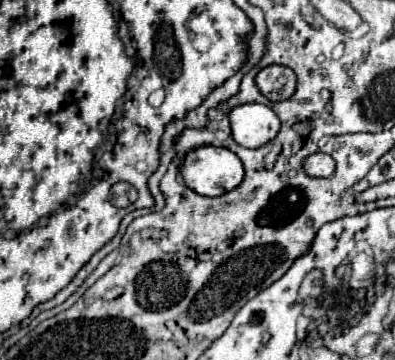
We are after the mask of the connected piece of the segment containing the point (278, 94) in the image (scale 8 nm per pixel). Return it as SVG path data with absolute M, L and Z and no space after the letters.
M272 64L256 74L256 86L268 100L286 100L296 90L296 74L286 66Z

